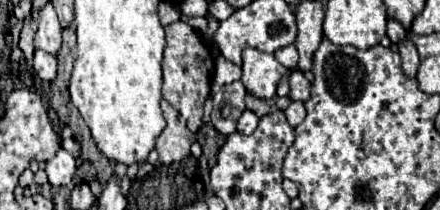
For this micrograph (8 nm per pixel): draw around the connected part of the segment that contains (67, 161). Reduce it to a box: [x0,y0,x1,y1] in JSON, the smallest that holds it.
[46,149,76,185]

